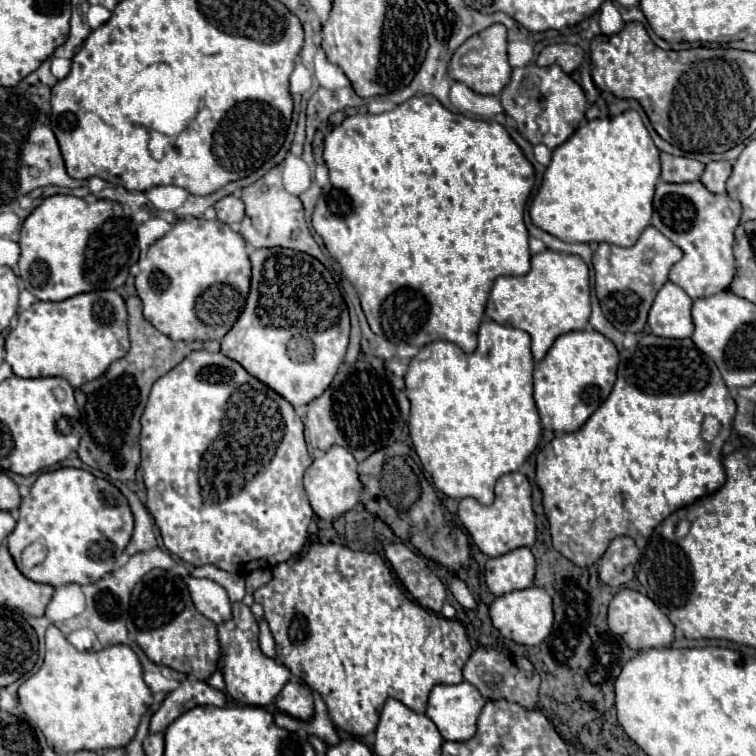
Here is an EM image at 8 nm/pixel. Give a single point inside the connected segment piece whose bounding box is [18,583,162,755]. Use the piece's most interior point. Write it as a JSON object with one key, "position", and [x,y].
{"position":[92,700]}

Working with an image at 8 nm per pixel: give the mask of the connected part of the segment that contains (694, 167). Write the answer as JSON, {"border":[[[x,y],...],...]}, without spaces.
{"border":[[[660,153],[660,161],[662,161],[662,181],[668,183],[688,183],[688,181],[698,181],[702,171],[704,171],[704,163],[688,159],[688,157],[674,157],[668,153]]]}

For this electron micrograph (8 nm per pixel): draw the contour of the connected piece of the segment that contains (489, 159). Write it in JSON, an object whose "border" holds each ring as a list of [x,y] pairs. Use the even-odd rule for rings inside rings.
{"border":[[[414,95],[408,101],[396,105],[394,109],[378,115],[358,113],[346,117],[324,139],[324,161],[330,171],[330,183],[322,189],[322,197],[316,203],[316,209],[312,213],[312,227],[324,239],[328,253],[338,261],[346,279],[356,287],[370,329],[378,337],[386,337],[396,345],[410,343],[422,347],[430,341],[444,339],[456,343],[464,353],[474,353],[476,333],[484,317],[486,299],[494,279],[500,275],[524,275],[530,271],[528,235],[522,217],[524,217],[526,199],[534,185],[534,167],[524,157],[520,147],[510,139],[506,129],[496,121],[468,119],[462,113],[452,113],[432,95]]]}

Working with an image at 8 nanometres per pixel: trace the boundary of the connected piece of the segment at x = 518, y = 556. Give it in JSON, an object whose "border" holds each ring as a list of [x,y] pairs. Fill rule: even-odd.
{"border":[[[518,547],[506,555],[486,561],[484,579],[494,595],[504,595],[514,589],[526,589],[534,579],[534,555],[528,547]]]}

